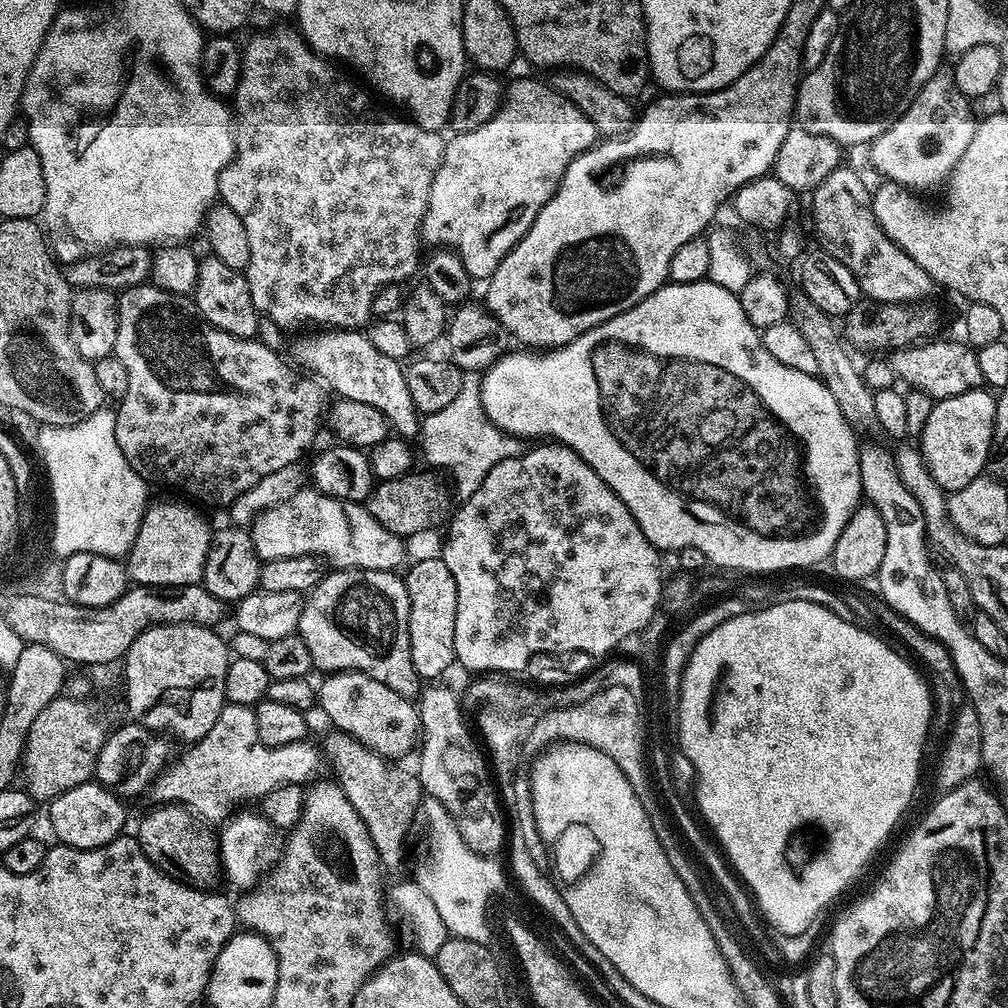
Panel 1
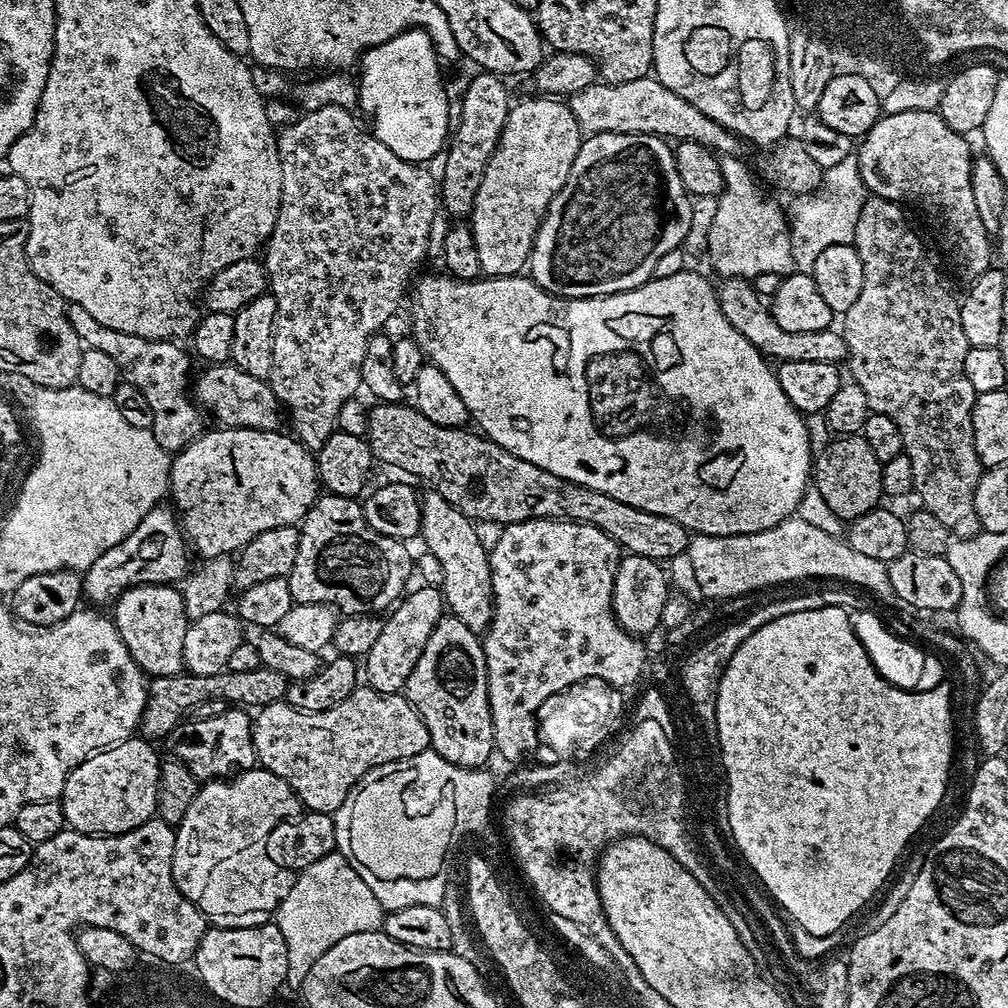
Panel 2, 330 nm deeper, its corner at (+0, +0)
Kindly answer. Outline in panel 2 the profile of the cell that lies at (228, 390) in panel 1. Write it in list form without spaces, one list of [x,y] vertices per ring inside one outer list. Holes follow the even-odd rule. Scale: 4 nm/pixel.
[[[68,304],[67,309],[68,321],[70,326],[74,326],[74,334],[78,334],[81,345],[110,354],[118,366],[123,383],[133,384],[142,390],[150,406],[152,433],[162,450],[169,454],[181,452],[191,440],[202,435],[206,428],[200,421],[202,412],[188,393],[188,371],[192,368],[193,357],[187,351],[184,353],[179,343],[171,340],[147,340],[134,334],[115,332],[110,330],[110,326],[102,326],[102,322],[95,320],[82,306]]]

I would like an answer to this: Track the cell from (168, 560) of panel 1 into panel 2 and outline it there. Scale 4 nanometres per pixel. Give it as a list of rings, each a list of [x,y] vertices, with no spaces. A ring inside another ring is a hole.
[[[157,506],[147,512],[122,542],[106,550],[105,554],[89,566],[82,578],[83,595],[98,604],[110,604],[126,589],[138,585],[181,581],[189,569],[187,555],[189,556],[188,546],[175,513],[169,507]]]

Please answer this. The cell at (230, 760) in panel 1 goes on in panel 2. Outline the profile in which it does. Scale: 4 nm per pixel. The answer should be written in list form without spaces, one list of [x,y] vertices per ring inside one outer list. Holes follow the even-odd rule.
[[[367,686],[356,687],[350,698],[321,712],[303,712],[283,700],[275,700],[252,716],[252,741],[259,767],[270,770],[270,774],[278,774],[278,778],[287,782],[307,811],[329,814],[342,806],[346,796],[354,791],[356,784],[371,768],[398,763],[430,748],[426,722],[422,722],[407,698],[402,694],[379,692]]]

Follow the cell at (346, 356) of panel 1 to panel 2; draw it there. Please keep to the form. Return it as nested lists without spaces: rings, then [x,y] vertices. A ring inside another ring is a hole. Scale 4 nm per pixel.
[[[428,490],[420,502],[420,535],[423,547],[442,566],[442,582],[438,586],[444,593],[447,611],[458,618],[472,632],[483,634],[488,631],[492,620],[492,571],[488,561],[489,549],[480,545],[477,525],[462,514],[442,494]]]

